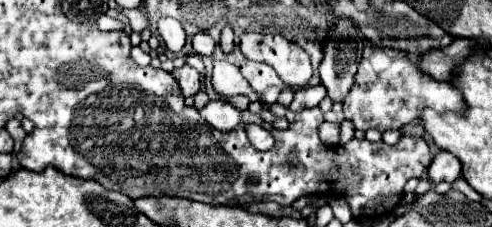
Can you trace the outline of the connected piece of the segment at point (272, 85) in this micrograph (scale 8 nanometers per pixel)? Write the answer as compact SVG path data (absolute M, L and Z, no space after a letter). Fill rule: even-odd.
M234 51L232 55L222 55L222 53L216 53L216 59L228 59L230 63L234 63L240 73L248 79L250 87L262 95L260 101L262 103L276 103L278 101L278 95L280 95L280 77L276 75L276 71L266 65L266 63L256 63L256 61L250 61L242 55L242 51Z

